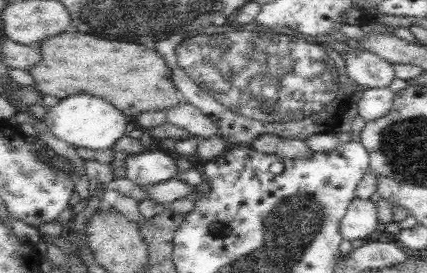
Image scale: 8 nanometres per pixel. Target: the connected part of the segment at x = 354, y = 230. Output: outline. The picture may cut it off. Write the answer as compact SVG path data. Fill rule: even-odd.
M354 199L339 226L342 240L359 240L373 234L378 226L376 204L369 200Z

